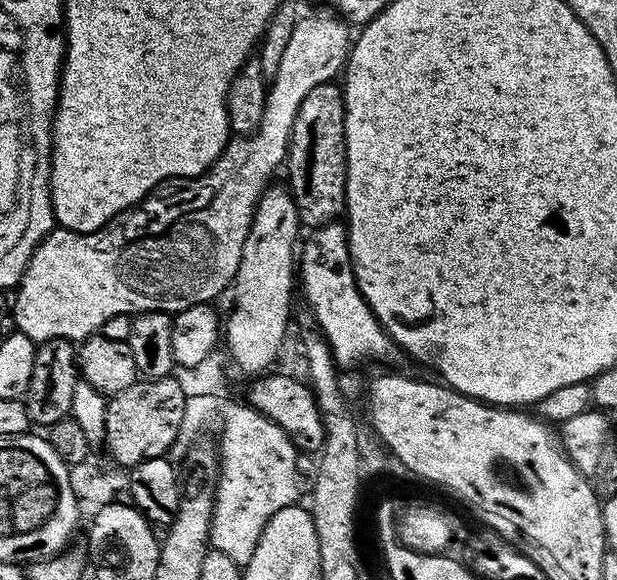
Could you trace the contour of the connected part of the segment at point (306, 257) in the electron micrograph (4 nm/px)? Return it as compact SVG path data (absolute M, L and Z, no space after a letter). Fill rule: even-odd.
M333 222L315 229L309 236L312 237L305 244L303 241L298 256L298 288L304 291L303 303L312 313L337 365L344 369L356 368L359 364L386 363L392 355L397 355L398 349L358 290L348 249L347 227Z

